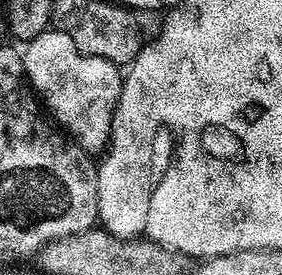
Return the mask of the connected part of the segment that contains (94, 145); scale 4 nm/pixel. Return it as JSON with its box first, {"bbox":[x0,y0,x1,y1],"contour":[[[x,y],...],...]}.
{"bbox":[22,28,123,152],"contour":[[[53,28],[45,30],[31,42],[25,43],[22,50],[22,63],[27,83],[31,91],[40,99],[41,105],[48,111],[49,117],[87,152],[105,151],[110,140],[110,125],[114,119],[114,109],[122,91],[123,71],[108,60],[81,54],[74,43],[73,33]]]}

